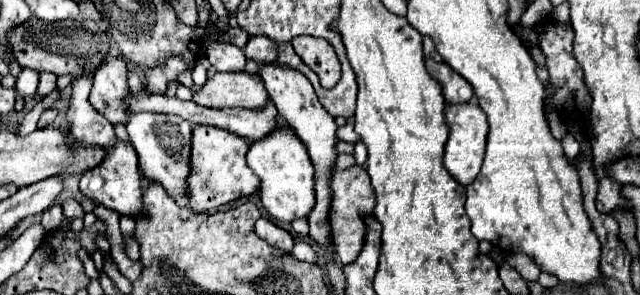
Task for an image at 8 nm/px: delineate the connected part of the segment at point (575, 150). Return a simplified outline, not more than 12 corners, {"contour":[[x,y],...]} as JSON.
{"contour":[[568,133],[561,140],[566,156],[575,160],[580,144]]}

